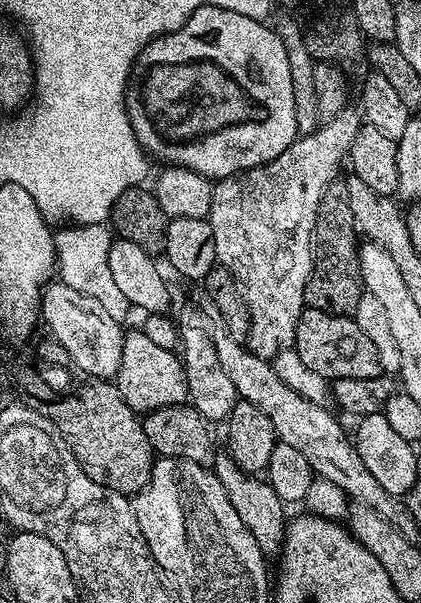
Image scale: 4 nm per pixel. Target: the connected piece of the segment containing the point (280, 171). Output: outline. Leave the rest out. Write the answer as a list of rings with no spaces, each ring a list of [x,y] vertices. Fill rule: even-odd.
[[[346,105],[338,115],[334,115],[332,119],[324,122],[321,126],[323,126],[321,131],[320,129],[314,129],[298,137],[290,147],[283,149],[283,153],[279,153],[279,157],[275,157],[275,161],[264,163],[261,167],[253,167],[250,171],[242,171],[240,175],[232,175],[226,179],[216,180],[213,183],[213,200],[211,201],[211,209],[207,218],[211,225],[211,233],[215,233],[217,261],[220,266],[229,270],[231,277],[235,277],[237,288],[243,293],[243,301],[247,301],[249,306],[251,329],[249,330],[247,347],[258,357],[265,360],[271,361],[280,351],[288,351],[293,347],[295,329],[299,325],[299,317],[307,306],[305,287],[309,283],[309,274],[313,272],[313,226],[317,224],[317,210],[319,209],[321,194],[329,188],[330,183],[338,178],[337,170],[340,169],[341,163],[343,167],[343,160],[349,154],[349,146],[355,141],[357,134],[361,132],[363,126],[362,108],[357,105]]]

